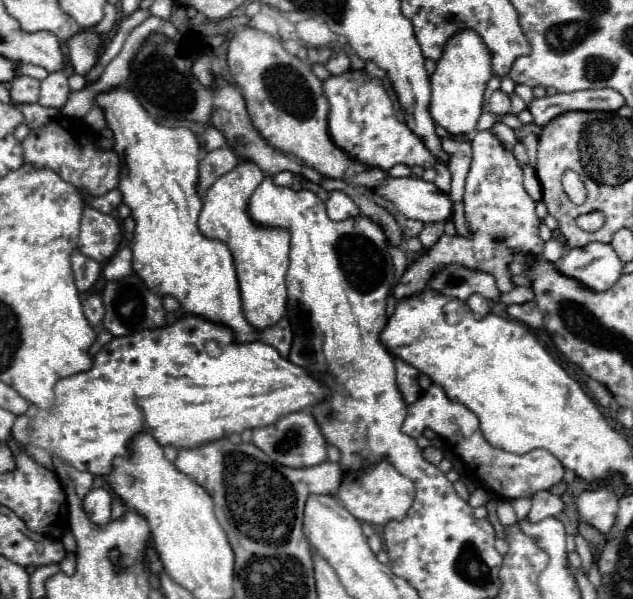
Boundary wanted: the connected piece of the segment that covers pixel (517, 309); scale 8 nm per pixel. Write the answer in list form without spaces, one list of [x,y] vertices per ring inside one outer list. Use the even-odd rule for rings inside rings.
[[[528,301],[522,305],[508,305],[506,311],[512,319],[518,319],[518,321],[526,323],[528,327],[534,327],[535,330],[542,327],[542,313],[534,301]]]

